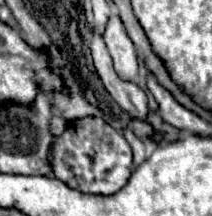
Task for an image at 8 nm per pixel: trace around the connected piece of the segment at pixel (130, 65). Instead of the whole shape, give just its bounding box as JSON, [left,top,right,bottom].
[105,16,137,80]

